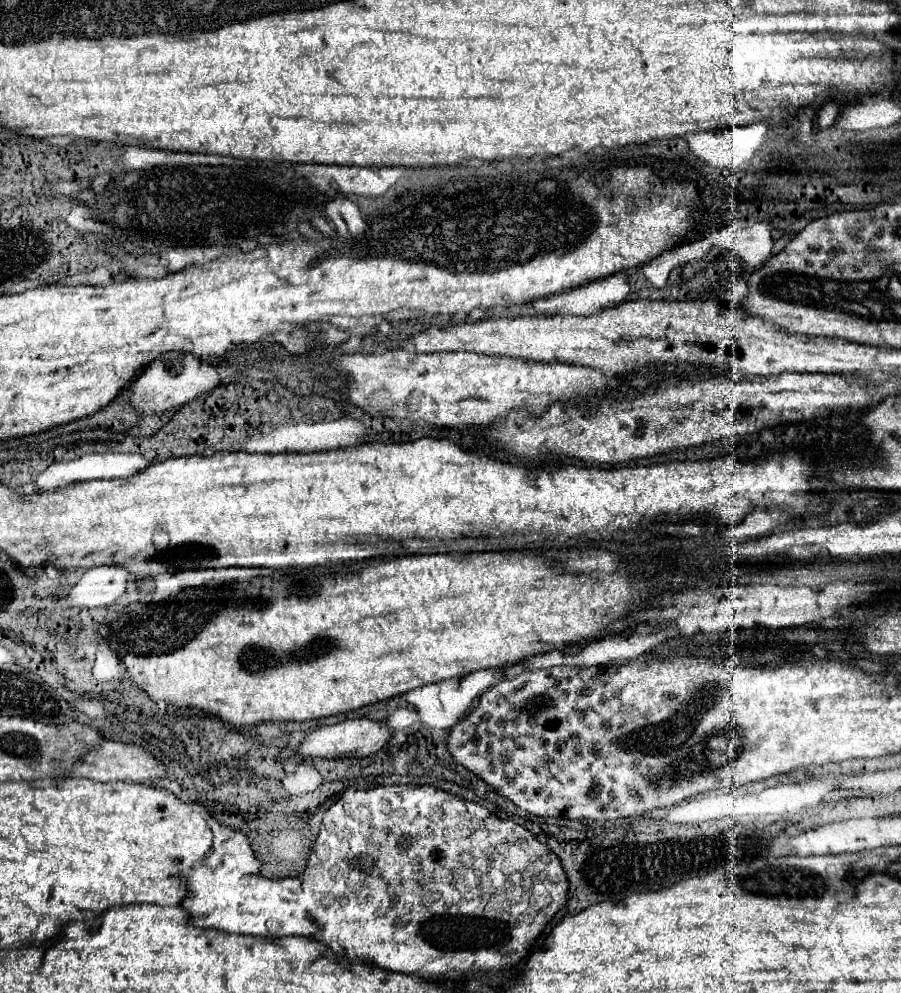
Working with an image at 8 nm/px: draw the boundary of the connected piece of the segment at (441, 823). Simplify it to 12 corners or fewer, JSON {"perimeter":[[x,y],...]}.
{"perimeter":[[346,790],[298,902],[336,958],[518,964],[564,908],[528,830]]}

